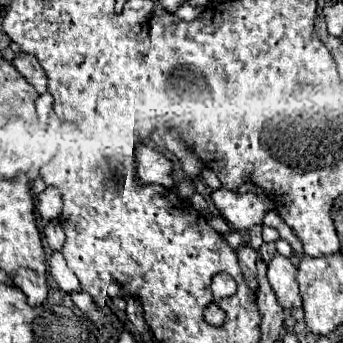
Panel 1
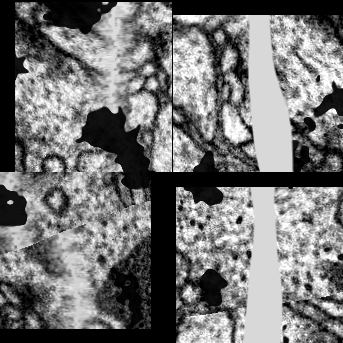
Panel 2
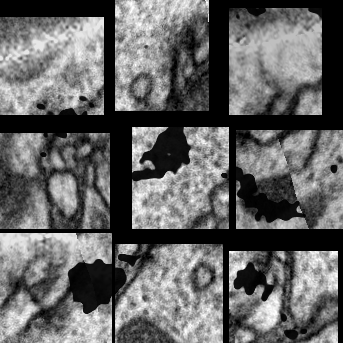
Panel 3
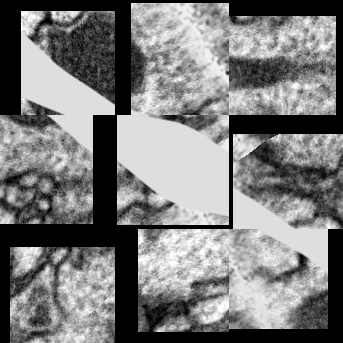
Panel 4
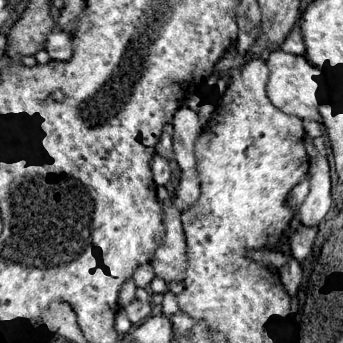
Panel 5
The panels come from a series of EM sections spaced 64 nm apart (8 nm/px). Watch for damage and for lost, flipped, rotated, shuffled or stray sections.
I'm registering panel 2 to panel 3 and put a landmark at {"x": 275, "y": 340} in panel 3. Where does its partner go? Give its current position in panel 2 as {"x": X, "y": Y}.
{"x": 228, "y": 155}

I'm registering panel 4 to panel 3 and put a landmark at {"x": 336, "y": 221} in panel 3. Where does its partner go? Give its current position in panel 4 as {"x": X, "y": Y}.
{"x": 279, "y": 98}

